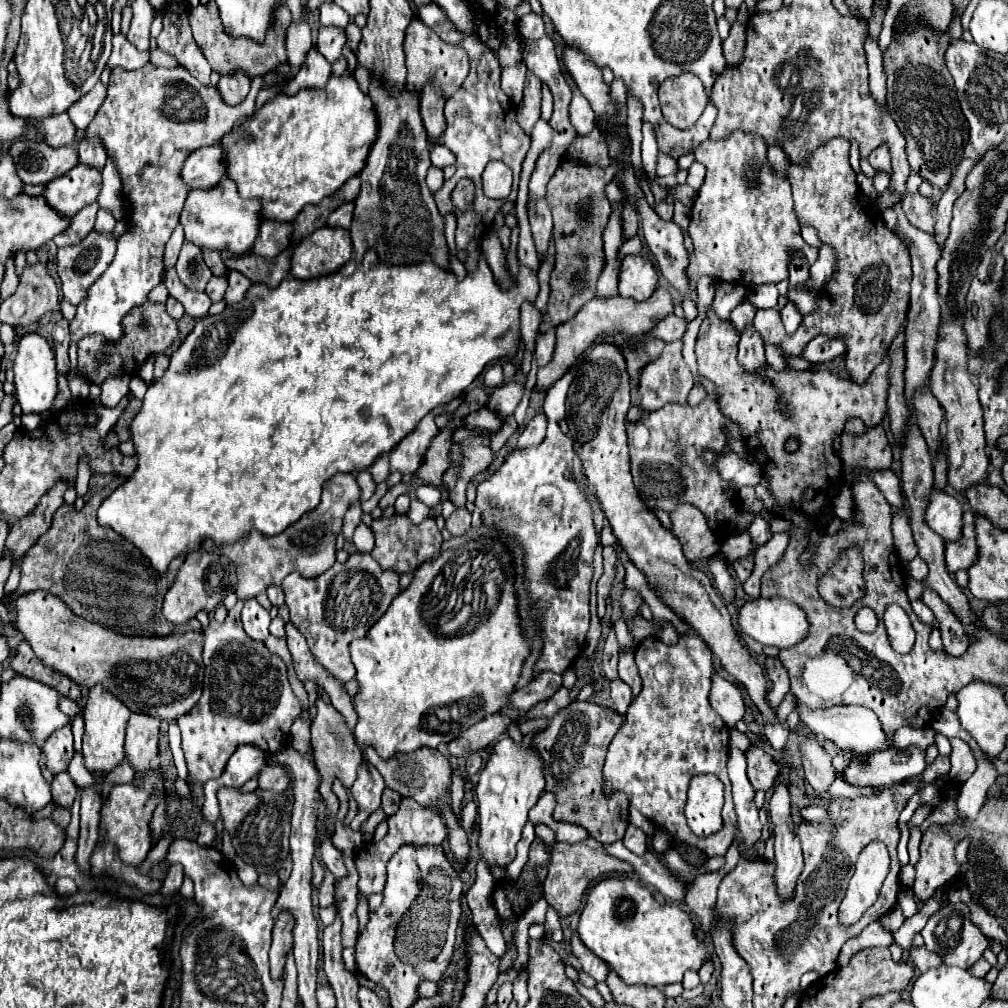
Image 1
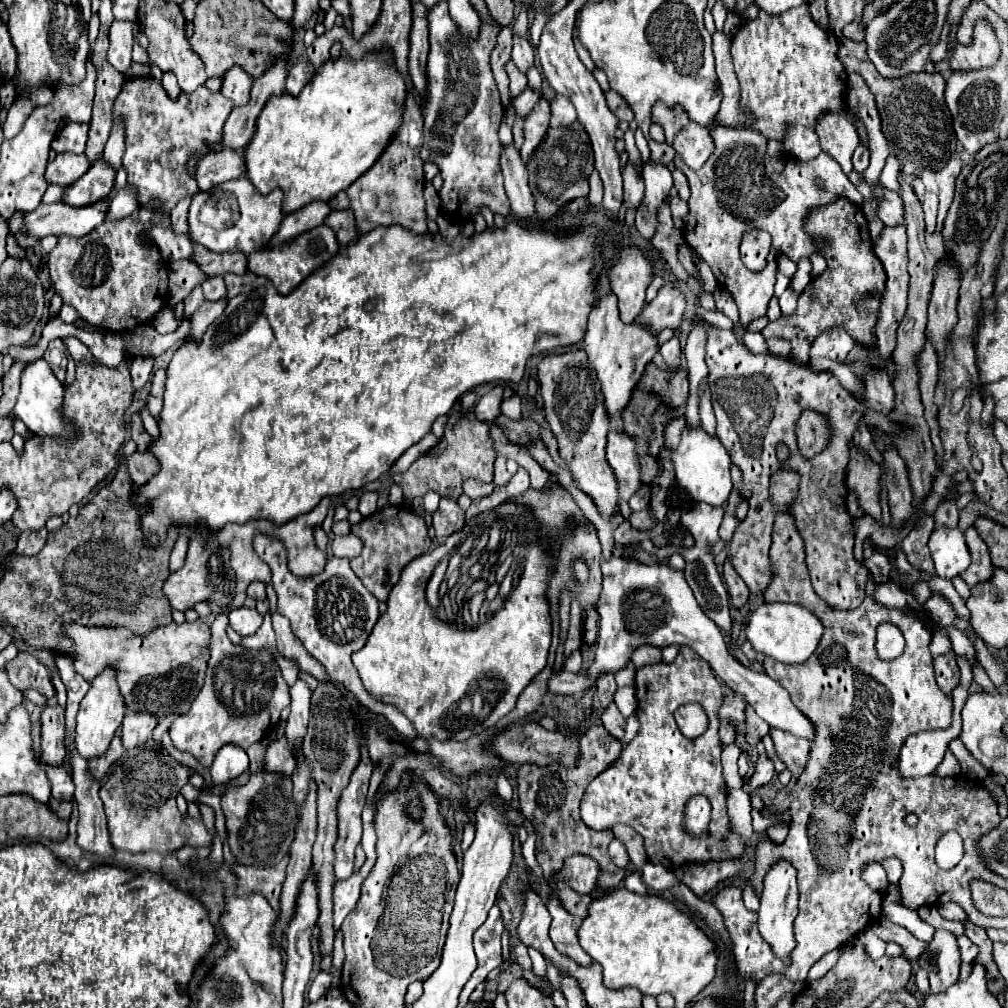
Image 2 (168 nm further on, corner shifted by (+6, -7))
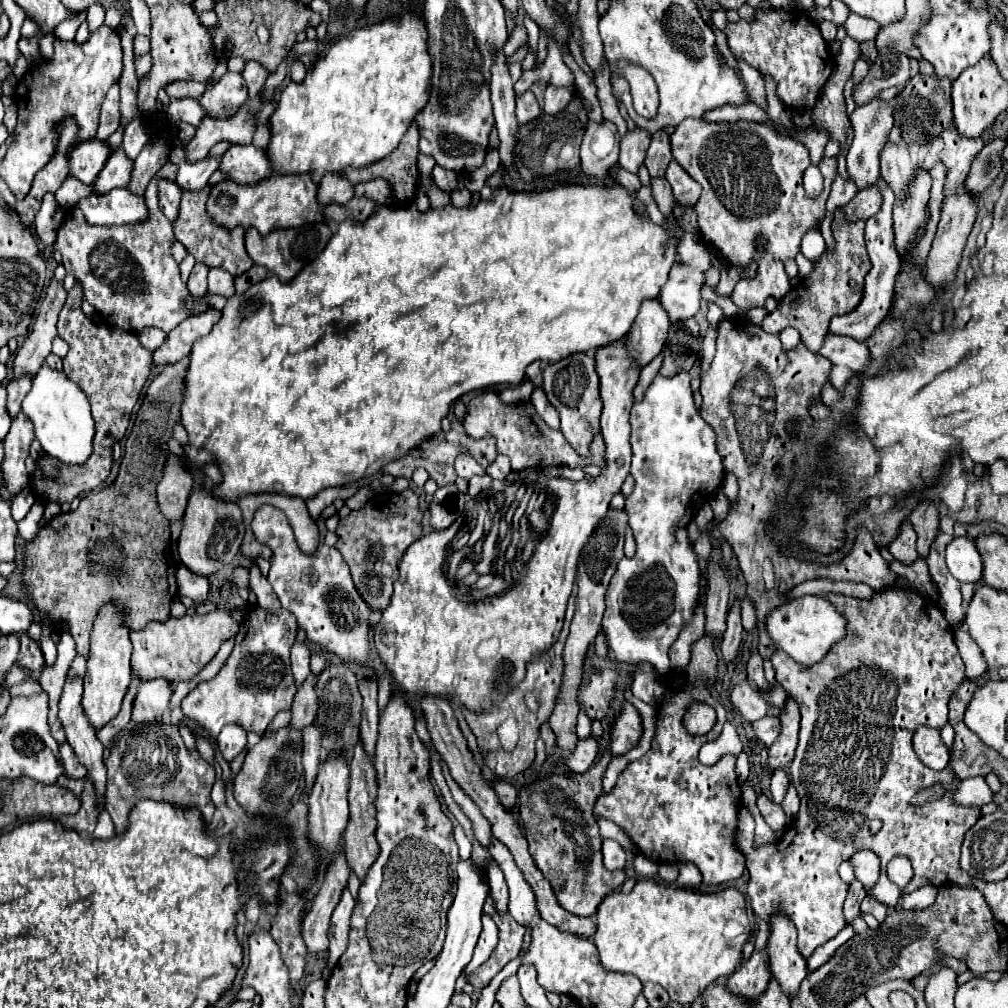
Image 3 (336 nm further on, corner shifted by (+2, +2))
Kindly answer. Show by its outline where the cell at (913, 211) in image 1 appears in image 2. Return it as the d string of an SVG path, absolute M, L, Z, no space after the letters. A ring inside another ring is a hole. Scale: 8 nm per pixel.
M888 191L878 213L884 225L904 225L904 201L898 193Z

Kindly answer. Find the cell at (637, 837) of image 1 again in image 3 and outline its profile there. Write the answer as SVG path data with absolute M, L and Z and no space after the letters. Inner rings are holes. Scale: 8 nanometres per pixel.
M602 840L602 856L604 856L604 866L606 868L610 868L610 870L624 868L626 852L624 852L624 848L618 842Z

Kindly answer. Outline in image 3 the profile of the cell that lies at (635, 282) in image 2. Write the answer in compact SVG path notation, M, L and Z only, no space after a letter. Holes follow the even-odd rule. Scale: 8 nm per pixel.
M562 182L554 188L546 188L542 192L512 192L508 190L506 186L498 188L494 192L494 196L490 200L482 200L476 204L476 206L470 206L470 208L456 208L452 204L446 204L442 208L428 208L426 212L420 212L414 204L404 204L404 206L396 206L396 208L380 208L376 210L368 220L364 222L354 222L354 220L344 220L336 234L330 238L330 242L326 244L326 248L306 266L302 268L302 272L290 280L288 284L282 284L276 276L270 276L258 284L254 284L248 292L244 294L234 294L224 312L222 312L222 318L218 320L218 324L214 326L214 330L204 336L202 340L196 340L194 346L192 346L192 354L190 354L190 368L188 368L188 374L186 374L186 390L184 390L184 404L182 404L182 426L186 428L188 436L190 436L190 446L186 446L186 454L188 458L196 464L196 466L202 466L202 464L216 464L222 472L222 478L224 482L216 488L212 488L212 492L222 498L222 500L236 500L238 496L244 496L244 494L250 494L250 492L286 492L288 496L300 496L300 498L312 498L316 496L318 492L326 490L326 488L340 488L340 486L346 486L346 484L352 484L352 482L358 482L362 480L364 476L372 476L376 474L384 464L392 462L392 460L398 460L402 456L406 456L412 448L416 448L418 444L422 444L424 440L428 440L430 436L438 434L442 428L442 418L448 414L450 410L450 404L454 400L458 400L462 394L468 394L472 390L480 390L480 388L488 388L488 386L494 386L494 384L510 384L510 386L518 386L522 380L524 380L524 370L528 364L540 360L540 362L558 362L562 360L564 356L570 356L570 354L576 354L576 352L596 352L598 348L604 348L608 344L614 344L618 340L622 340L628 332L630 332L630 326L634 322L634 316L638 314L638 308L642 304L642 300L646 298L658 298L662 286L666 284L668 280L668 272L670 268L674 266L676 262L676 254L678 254L678 244L680 244L680 234L678 230L672 230L668 226L660 226L660 224L654 224L648 216L646 210L636 210L634 206L634 198L632 194L624 188L624 186L592 186L592 184L576 184L576 182Z

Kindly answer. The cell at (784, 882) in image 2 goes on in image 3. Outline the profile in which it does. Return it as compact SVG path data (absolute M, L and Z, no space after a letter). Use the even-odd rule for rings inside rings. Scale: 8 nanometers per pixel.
M786 916L770 918L772 934L768 938L768 954L770 954L770 972L772 978L780 984L782 994L786 998L796 996L800 982L806 978L808 968L804 956L796 948L796 932L794 924L786 920Z

